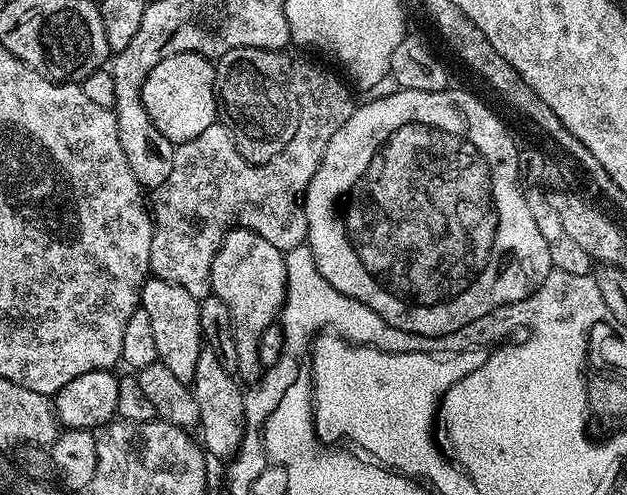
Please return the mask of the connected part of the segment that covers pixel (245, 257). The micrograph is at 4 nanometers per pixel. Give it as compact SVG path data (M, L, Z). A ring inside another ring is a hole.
M229 230L219 251L213 256L211 294L220 298L225 303L225 308L229 308L229 320L233 324L233 344L237 344L238 377L247 384L258 382L261 377L261 332L273 325L287 298L284 251L273 248L273 244L265 240L265 236L257 236L257 232L252 230Z

